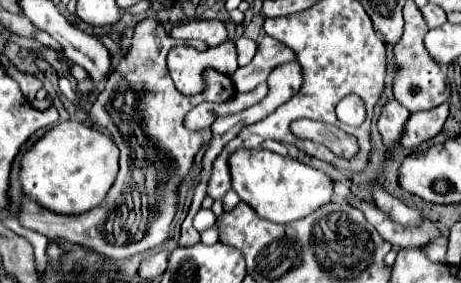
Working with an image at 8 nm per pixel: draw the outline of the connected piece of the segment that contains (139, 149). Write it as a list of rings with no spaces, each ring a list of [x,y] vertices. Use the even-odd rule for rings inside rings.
[[[141,20],[135,26],[131,50],[113,68],[105,90],[93,102],[89,120],[107,132],[121,152],[119,174],[107,198],[91,212],[59,216],[23,196],[17,214],[23,228],[41,232],[51,240],[63,238],[107,258],[131,258],[161,246],[169,238],[169,224],[177,206],[177,188],[187,178],[199,148],[211,140],[211,130],[191,132],[183,126],[183,118],[201,102],[227,102],[235,94],[231,78],[215,70],[209,70],[205,76],[205,92],[193,98],[179,94],[167,70],[167,54],[177,44],[181,44],[181,40],[167,36],[157,20]]]

